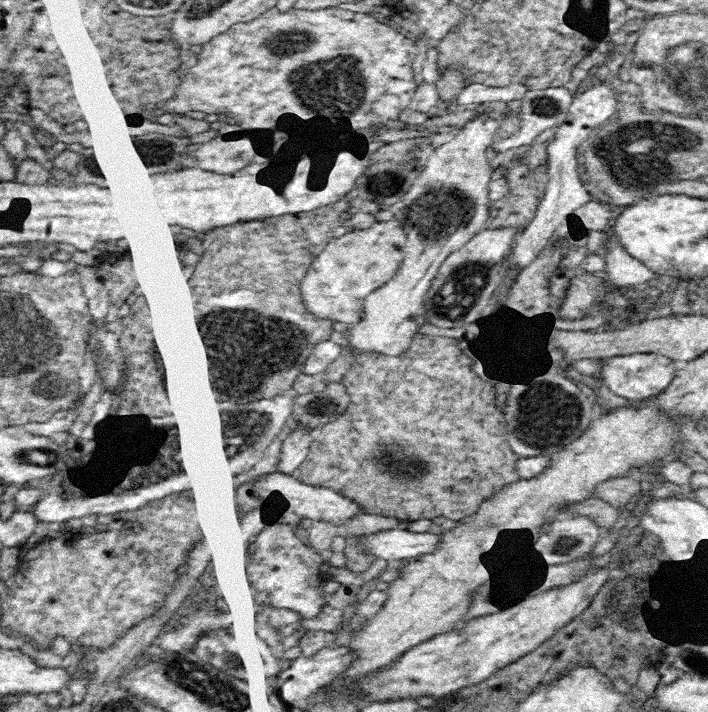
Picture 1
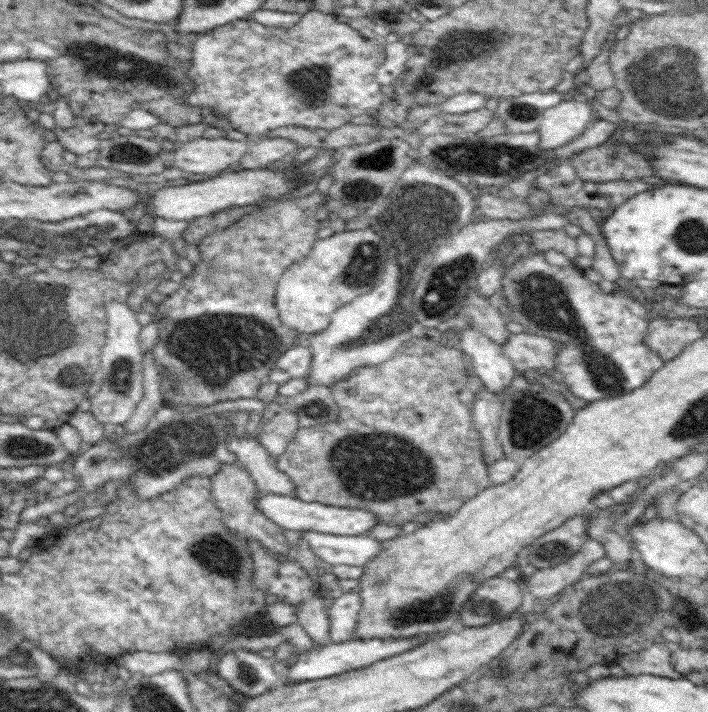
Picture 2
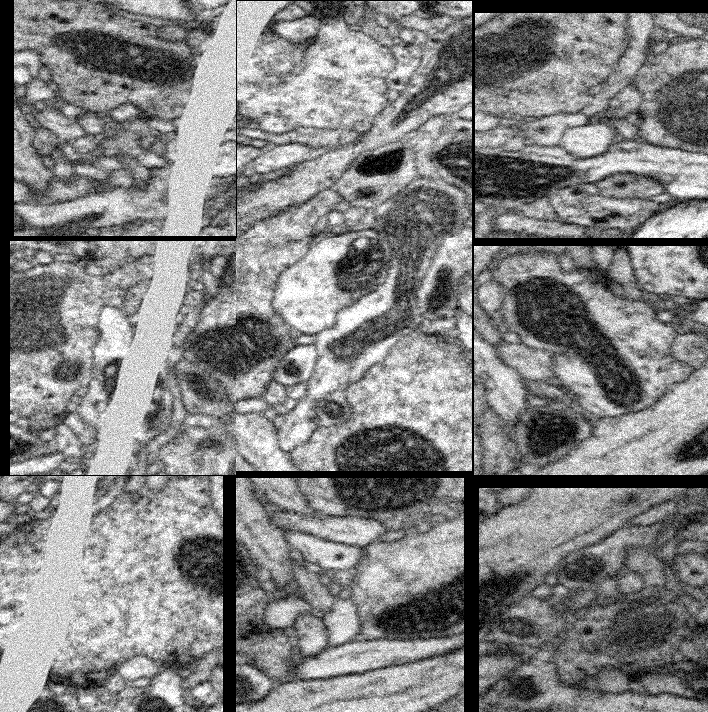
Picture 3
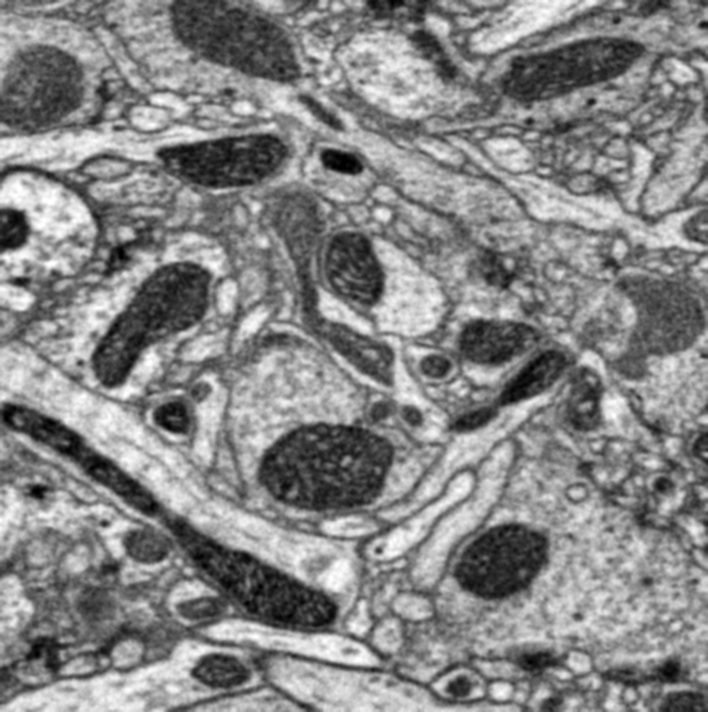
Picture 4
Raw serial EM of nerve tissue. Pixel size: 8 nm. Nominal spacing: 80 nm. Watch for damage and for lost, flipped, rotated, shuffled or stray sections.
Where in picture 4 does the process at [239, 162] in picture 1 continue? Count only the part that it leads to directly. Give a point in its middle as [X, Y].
[511, 153]

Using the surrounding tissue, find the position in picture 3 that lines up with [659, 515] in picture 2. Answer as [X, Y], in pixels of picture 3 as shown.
[689, 536]

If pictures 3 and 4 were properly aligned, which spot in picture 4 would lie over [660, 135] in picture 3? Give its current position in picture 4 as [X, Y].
[76, 113]

